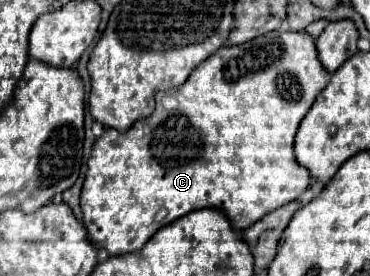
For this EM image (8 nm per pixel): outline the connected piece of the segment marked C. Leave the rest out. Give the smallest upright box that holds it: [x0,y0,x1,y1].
[80,31,330,255]

